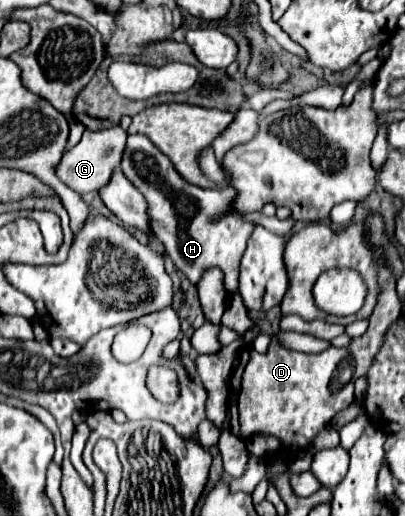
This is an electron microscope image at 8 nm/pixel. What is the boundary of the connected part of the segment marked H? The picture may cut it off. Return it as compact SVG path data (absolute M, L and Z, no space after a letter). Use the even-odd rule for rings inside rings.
M128 135L120 167L122 167L122 173L126 175L126 179L132 181L136 185L136 189L140 189L140 193L144 195L146 205L148 205L146 213L150 219L150 233L164 245L166 253L170 255L170 259L178 267L178 271L184 273L196 285L208 267L220 267L224 271L224 277L226 277L224 283L226 283L228 293L238 289L238 265L240 265L242 253L246 249L246 241L248 241L254 225L242 221L238 213L226 213L230 207L230 201L234 199L234 189L228 189L228 187L222 191L202 189L202 187L196 187L196 185L182 181L182 177L178 177L178 173L170 165L170 159L164 153L160 153L158 149L154 149L150 139L144 135ZM222 213L226 213L226 215L218 223L212 223L212 219L216 215L222 215Z

